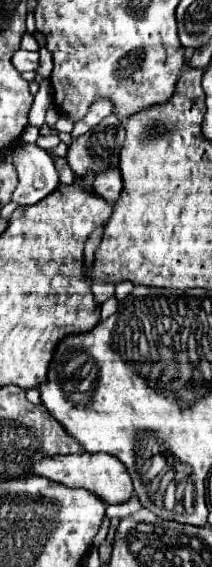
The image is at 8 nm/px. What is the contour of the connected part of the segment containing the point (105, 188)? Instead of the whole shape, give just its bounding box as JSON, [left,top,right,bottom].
[93,168,123,202]

